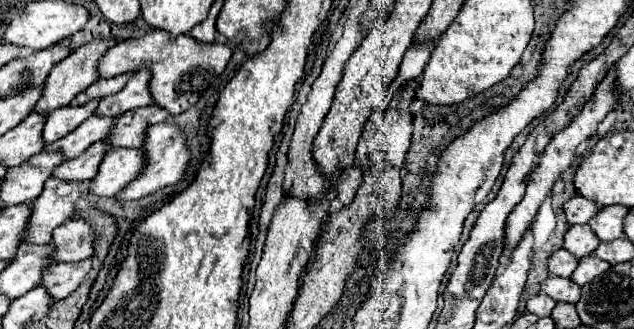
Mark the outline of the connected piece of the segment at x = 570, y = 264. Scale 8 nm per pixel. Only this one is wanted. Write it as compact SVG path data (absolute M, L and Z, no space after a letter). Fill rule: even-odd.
M557 250L549 256L549 264L547 270L553 276L561 276L561 278L571 278L573 270L577 268L577 258L571 256L571 252L567 250Z

